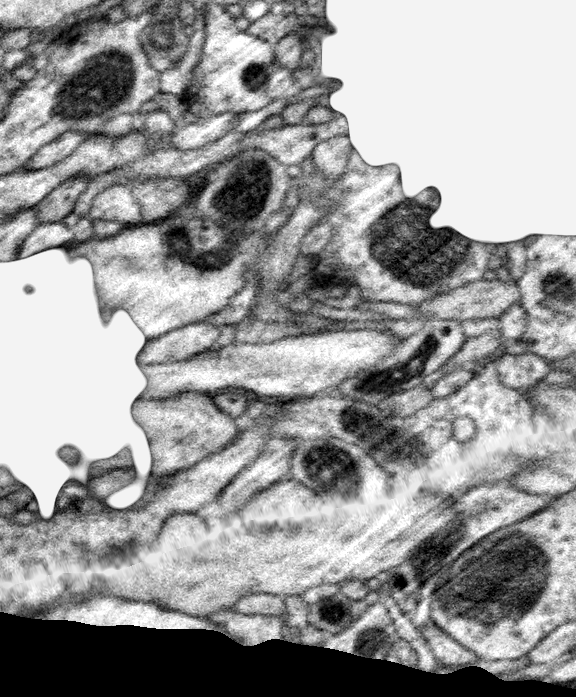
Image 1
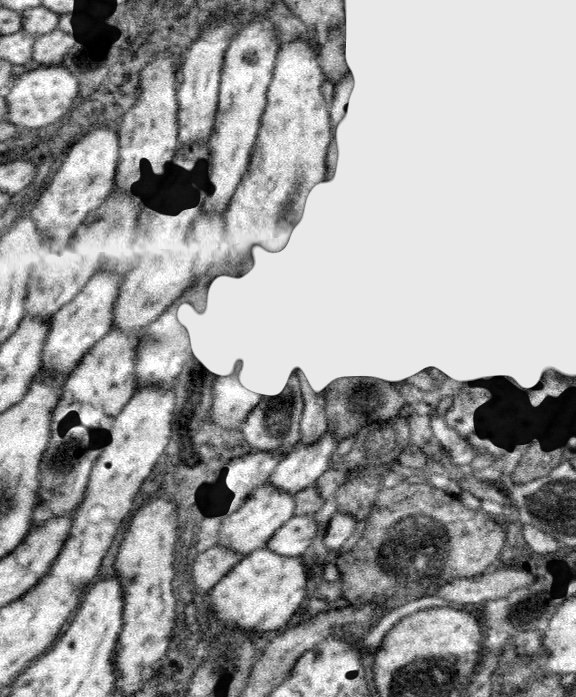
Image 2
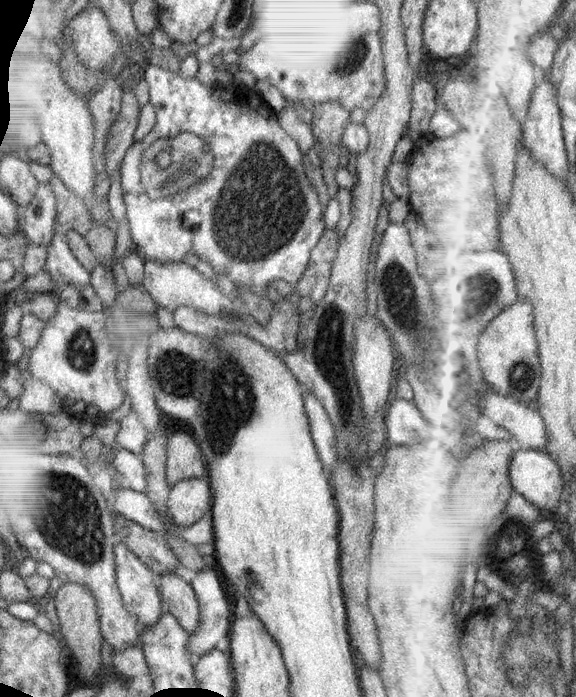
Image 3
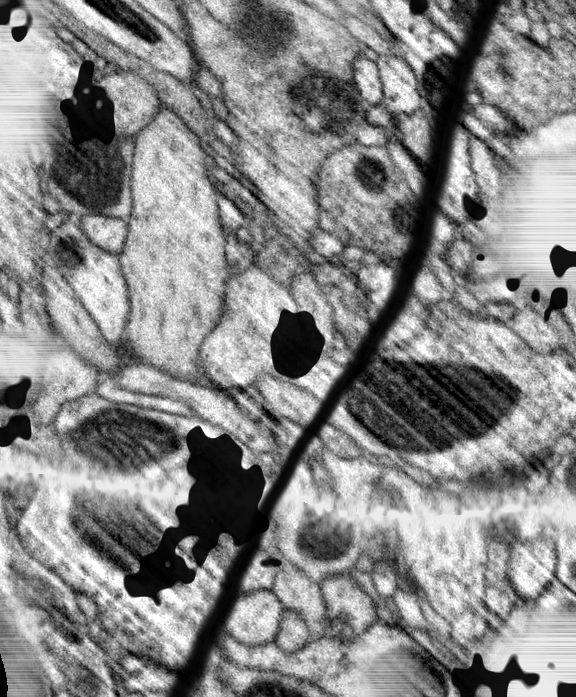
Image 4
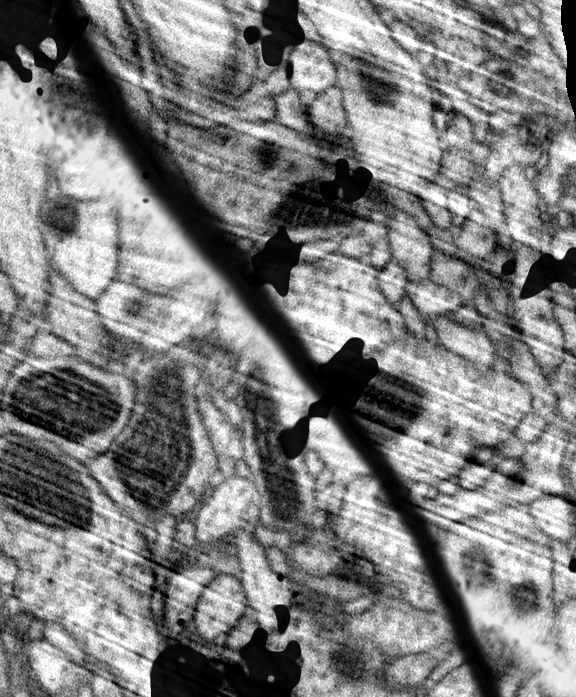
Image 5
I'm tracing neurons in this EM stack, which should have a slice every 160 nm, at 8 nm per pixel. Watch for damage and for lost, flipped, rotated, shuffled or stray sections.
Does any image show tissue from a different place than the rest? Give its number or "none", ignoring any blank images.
2

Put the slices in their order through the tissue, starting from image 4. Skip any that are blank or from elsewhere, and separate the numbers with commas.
4, 5, 1, 3

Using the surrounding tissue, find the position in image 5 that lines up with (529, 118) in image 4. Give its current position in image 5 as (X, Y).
(501, 117)

